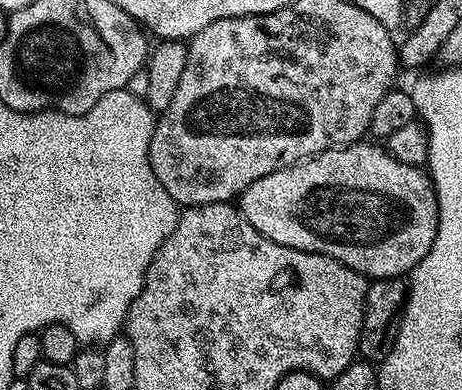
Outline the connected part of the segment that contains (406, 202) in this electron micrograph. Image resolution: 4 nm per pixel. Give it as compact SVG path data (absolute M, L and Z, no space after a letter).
M360 141L347 147L332 147L310 159L301 159L291 167L277 169L261 181L253 181L249 189L238 196L239 212L269 241L292 247L298 251L312 251L327 255L341 265L367 276L368 280L398 279L410 276L415 266L437 237L437 197L431 176L423 167L405 165L389 154L378 142Z

